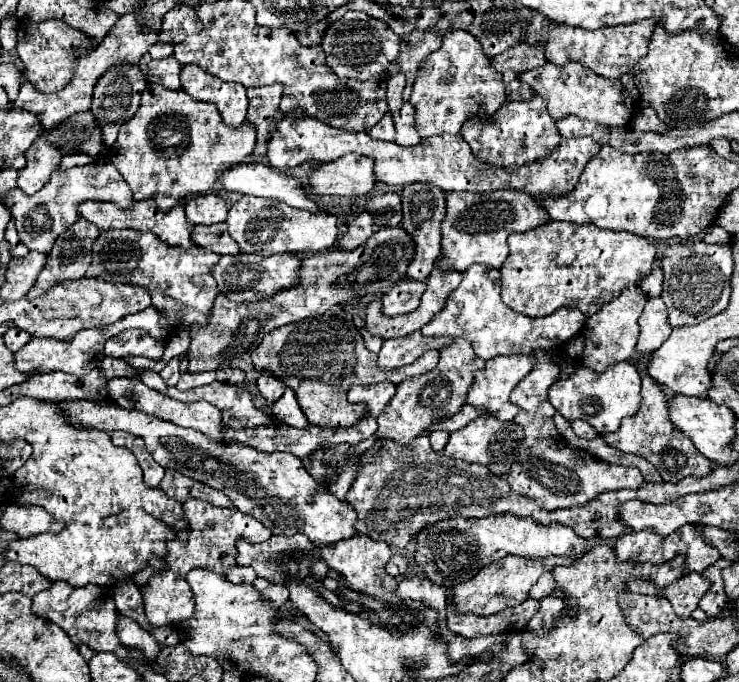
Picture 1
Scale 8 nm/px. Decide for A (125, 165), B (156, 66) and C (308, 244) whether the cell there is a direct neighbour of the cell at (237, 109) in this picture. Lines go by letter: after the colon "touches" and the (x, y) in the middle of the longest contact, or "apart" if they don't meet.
A: touches (215, 106)
B: touches (179, 77)
C: apart

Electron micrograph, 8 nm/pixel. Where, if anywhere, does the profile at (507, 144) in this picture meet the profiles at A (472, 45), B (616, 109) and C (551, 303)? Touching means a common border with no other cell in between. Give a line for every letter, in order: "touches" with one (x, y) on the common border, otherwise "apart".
A: touches (465, 121)
B: touches (546, 106)
C: apart

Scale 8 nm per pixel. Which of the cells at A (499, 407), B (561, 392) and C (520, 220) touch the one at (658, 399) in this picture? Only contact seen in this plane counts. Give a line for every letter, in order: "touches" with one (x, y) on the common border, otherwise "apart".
A: apart
B: touches (629, 415)
C: apart

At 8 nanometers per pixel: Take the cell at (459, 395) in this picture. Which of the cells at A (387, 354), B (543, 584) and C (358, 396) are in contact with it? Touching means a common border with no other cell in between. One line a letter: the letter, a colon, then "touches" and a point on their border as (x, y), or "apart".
A: touches (445, 345)
B: apart
C: touches (388, 402)

